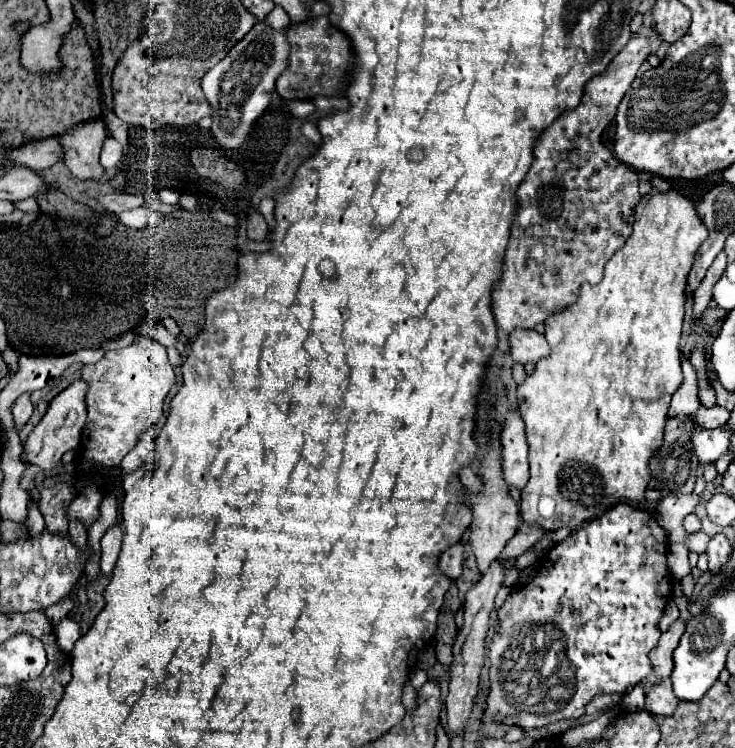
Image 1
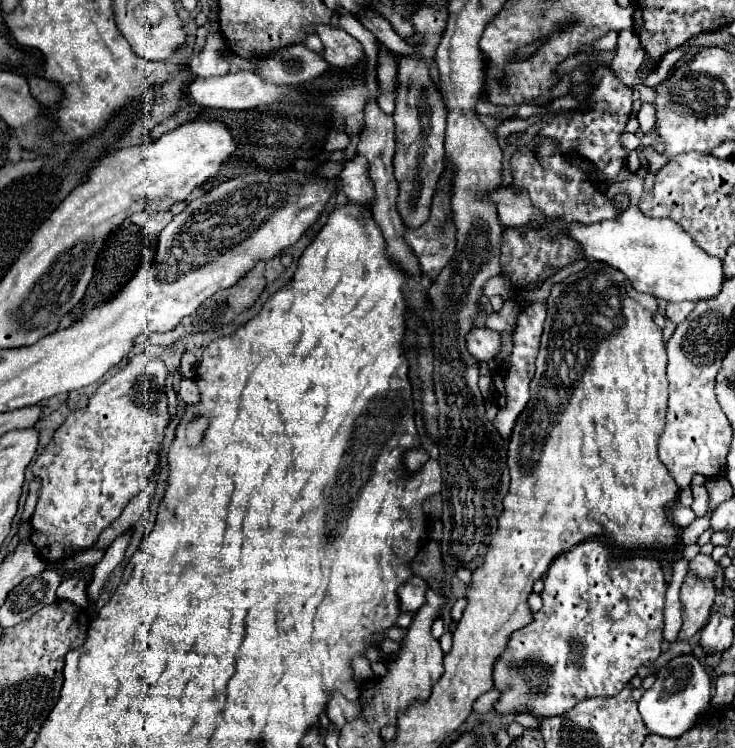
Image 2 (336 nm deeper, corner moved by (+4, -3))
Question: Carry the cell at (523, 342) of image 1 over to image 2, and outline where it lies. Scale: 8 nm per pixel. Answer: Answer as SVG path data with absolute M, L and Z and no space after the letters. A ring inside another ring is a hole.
M473 328L467 334L467 350L471 350L471 356L475 356L479 362L493 360L501 352L501 346L501 334L489 328Z

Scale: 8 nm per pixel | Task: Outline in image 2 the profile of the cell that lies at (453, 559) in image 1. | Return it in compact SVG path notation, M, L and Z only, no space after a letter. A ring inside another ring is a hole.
M413 576L413 580L409 580L407 584L399 586L399 602L403 612L417 612L425 602L427 602L427 580Z

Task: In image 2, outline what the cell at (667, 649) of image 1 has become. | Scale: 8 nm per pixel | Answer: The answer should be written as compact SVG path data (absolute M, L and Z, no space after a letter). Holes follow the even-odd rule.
M691 572L685 576L681 586L681 610L683 626L677 640L687 640L697 634L709 618L711 604L715 600L715 588L711 580L699 580Z

